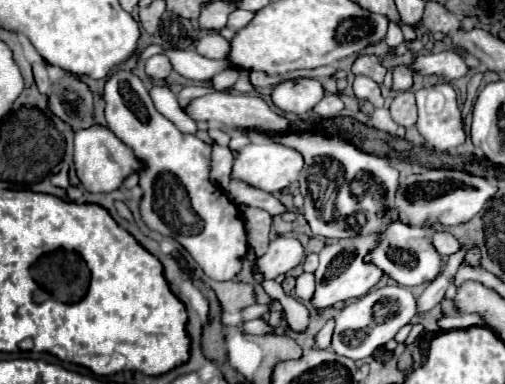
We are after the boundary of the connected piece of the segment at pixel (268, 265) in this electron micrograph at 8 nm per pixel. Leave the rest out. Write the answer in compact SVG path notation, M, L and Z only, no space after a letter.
M279 236L269 242L267 252L253 262L251 274L261 274L263 280L275 280L279 274L287 274L301 262L303 246L299 240Z

